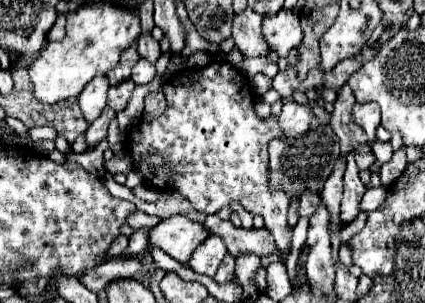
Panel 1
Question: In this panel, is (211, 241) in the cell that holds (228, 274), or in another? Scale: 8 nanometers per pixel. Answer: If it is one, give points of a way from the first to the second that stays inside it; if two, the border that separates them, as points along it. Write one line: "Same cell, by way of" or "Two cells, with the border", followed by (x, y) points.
Two cells, with the border (214, 279), (218, 266), (220, 266), (222, 260), (224, 259), (224, 256), (226, 256), (227, 253)

